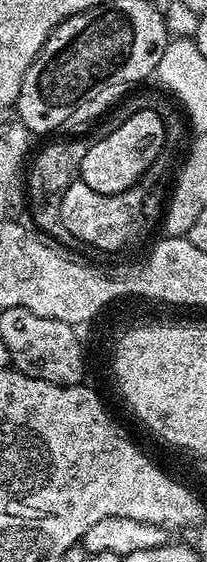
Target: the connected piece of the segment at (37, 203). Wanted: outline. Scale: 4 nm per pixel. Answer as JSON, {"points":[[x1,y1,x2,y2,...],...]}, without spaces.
{"points":[[91,129,85,140,72,140,70,142,56,142,42,149,38,156,31,161,30,174,27,173,27,185,30,195,30,220,31,223,43,234,50,235,68,246,75,247,77,241,70,234,61,220,61,196,65,190,80,177,82,161,89,150,91,142,102,140,102,130]]}

